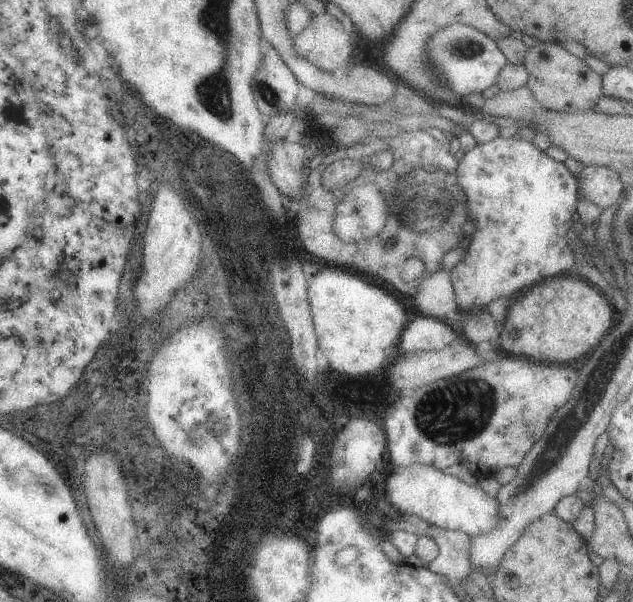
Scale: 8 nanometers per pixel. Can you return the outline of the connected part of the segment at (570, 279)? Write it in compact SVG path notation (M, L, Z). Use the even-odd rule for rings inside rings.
M568 273L558 274L549 280L532 284L531 288L526 288L509 302L507 312L509 314L505 315L505 321L500 325L499 345L515 356L531 356L541 362L577 360L587 352L591 352L593 348L597 348L599 341L605 338L613 326L613 322L611 323L613 306L611 302L607 302L603 292L585 282L583 278Z

